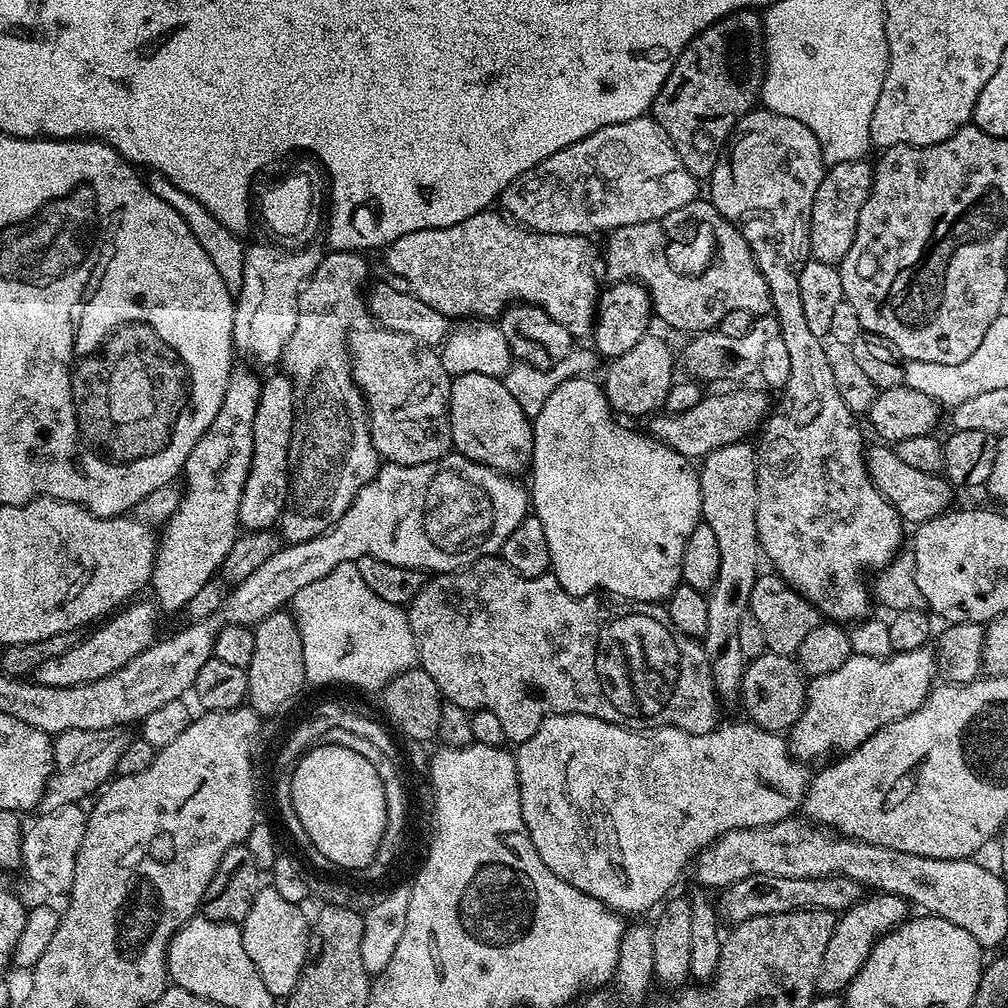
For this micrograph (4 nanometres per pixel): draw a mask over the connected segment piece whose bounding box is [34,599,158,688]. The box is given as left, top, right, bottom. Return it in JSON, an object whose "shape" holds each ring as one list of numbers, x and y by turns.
{"shape":[[139,600,121,607,99,626,93,627,92,636,86,637,85,640,81,639,70,650,66,650,66,654,58,654,58,658,46,658,46,662,42,662,42,666,38,666,34,674,35,683,59,688,82,686,90,682,98,682,98,678,106,678,122,670,126,662,138,658,138,654,142,654,158,639,158,633,156,633,157,605]]}

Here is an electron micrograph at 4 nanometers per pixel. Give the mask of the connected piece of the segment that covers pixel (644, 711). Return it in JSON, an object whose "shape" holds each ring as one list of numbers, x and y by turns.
{"shape":[[486,556,470,568,433,575,424,583,422,590,418,590,412,603,407,605,406,611,410,630,414,634,419,667,424,668,426,674,430,674,430,678,434,678,441,697,447,703,462,706,471,713,490,710,490,714,496,715,502,722,505,741,513,740,513,745,519,746,522,742,534,738,538,726,542,726,544,719,558,714,586,714,590,718,602,718,611,724,620,724,623,728,637,730,680,728,683,732,689,732,695,736,715,732,721,723,720,708,722,709,722,704,717,697,715,688,712,687,712,671,704,645,695,636,677,632,674,622,670,622,670,614,663,603,621,602,616,598,601,598,596,594,571,596,566,594,566,590,562,590,560,583,551,574,526,578,513,570,504,559]]}

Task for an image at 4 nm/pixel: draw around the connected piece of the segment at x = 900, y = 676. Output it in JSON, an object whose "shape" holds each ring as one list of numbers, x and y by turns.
{"shape":[[928,646,909,652,898,652,887,656,884,660,854,654,846,662,842,662,838,670,830,674,813,676,807,681,804,709,786,736,788,751,801,762,816,760,819,756,831,757,833,755,831,752,835,748,840,754,851,752,859,744,866,742,866,738,873,736,882,726,898,718,906,718,906,714,918,710,931,692,937,674,935,653]]}

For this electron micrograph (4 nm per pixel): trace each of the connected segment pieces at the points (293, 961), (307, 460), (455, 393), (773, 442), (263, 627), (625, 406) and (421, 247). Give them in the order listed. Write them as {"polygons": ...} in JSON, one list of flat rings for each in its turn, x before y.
{"polygons":[[[264,886,254,898,250,914,246,914,246,918,239,925,242,946,246,946,250,962,254,962,266,990,270,990,270,994,277,998,291,996,304,973,305,964,308,963,310,920,309,917,304,917,304,910,299,904,286,902,286,898,278,894,278,890]],[[339,250,329,251,327,254,321,255,320,264,314,270,314,274,304,284,304,289,300,292,298,298,298,322,294,334,290,336,290,342,286,342,286,350,282,357,283,375,292,379,292,386,298,393,298,452,300,448,300,457,295,457,294,471,290,476,290,495,288,505,284,507,284,512,280,515,278,521,278,532,281,537,289,544,297,544,298,542,306,542,310,538,318,538,324,532,329,532,338,522,338,518,342,518,342,514,346,514,346,510,350,506,350,502,354,502,354,498,362,490,362,486,366,486,382,467,380,455,376,452,374,442,370,438,370,426,368,425,368,407,364,405,364,396,360,392,360,388,356,384,356,380,352,377,352,358,348,354,348,337,353,331,356,319,366,312,366,296,365,288,369,283,368,280,368,264,363,260,360,252,342,252]],[[471,372,452,377,448,399,448,421,452,431,452,446,461,456,485,464,495,472,527,473,532,463,532,420,522,406,514,402,503,379]],[[760,106,748,112,736,124,736,129,728,137,728,142,721,152,718,162,714,166,712,175,707,181,710,202,718,210,718,214,725,216,746,238,750,250,756,259,758,270,762,270,762,278,766,278,766,286,770,286,772,291,772,312,780,323,780,337,782,342,786,342,788,353,790,353,790,382,782,390,784,396,780,400,780,405,775,405,774,411,767,417,762,431,759,433,760,444,756,448,756,477,758,478,758,538,760,539,760,551,773,564,775,575,790,585,798,594,802,594,814,605,816,611,828,622,839,622,848,626,853,622,859,622,869,615,868,607,873,607,874,600,870,595,870,584,864,581,864,572,875,573,888,565,891,560,896,559,901,551,900,543,904,540,905,521,901,520,898,510,888,499,880,493,874,486,874,482,868,476,868,467,864,461,866,455,866,443,864,436,860,433,860,428,856,425,857,413,848,409,846,402,842,402,842,394,838,394,838,386,834,386,834,373,830,371,830,361,826,359,825,341,819,336,815,336,810,331,810,326,806,326,806,317,802,310,802,297,798,295,798,277,802,275,802,266,810,259,810,214,814,210,814,194,818,194,818,186,822,186,822,178,826,171,824,155,818,146,818,138,814,138,814,133,810,131,810,126,802,126,798,118,786,118,782,114,769,112,767,108]],[[291,611,275,612,267,616,262,623,255,625,254,658,250,658,250,666,246,671,248,673,247,703,264,718,282,711,303,688,306,688,302,634]],[[649,334,642,337,626,354,611,357,608,373,602,379,602,387,608,407,613,413,624,416,651,417,663,409,666,394,670,394,672,377,672,350,660,336]],[[485,210,474,214,470,218,466,218,466,222,458,222,454,226,423,228,417,232,402,234,402,238,398,238,393,244,387,245,383,255,385,254,384,260,388,263,389,270,394,275,401,276,405,280,403,283,407,285,412,295,422,302,426,302,426,306,434,306,434,310,438,310,444,316,449,318,455,318,455,316,464,316,460,318,479,318,488,322,493,318,499,317,500,313,508,307,510,302,533,304,542,310,546,310,546,314,550,314,550,318,554,318,554,322,562,322,562,326,566,326,566,330,573,338,580,338,580,336,588,338,591,337,592,325,596,322,596,302,602,291,602,284,596,281,596,272,598,276,597,265,596,268,592,265,592,244,590,241,591,239,588,236,567,236,566,234,534,232,531,228,525,228,513,222,507,215,501,214,499,211]]]}

